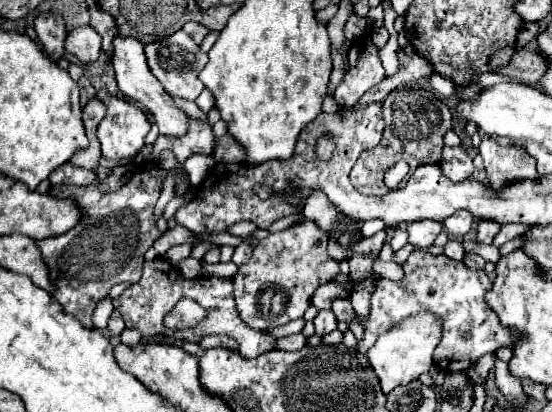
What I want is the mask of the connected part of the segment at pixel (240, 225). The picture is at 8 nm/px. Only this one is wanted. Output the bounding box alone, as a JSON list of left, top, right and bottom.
[230,221,257,238]

